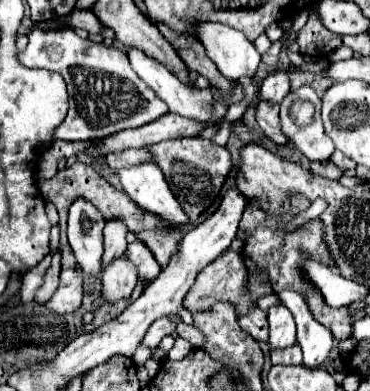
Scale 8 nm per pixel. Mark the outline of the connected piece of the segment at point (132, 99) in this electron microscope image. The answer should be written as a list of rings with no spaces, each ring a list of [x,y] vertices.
[[[72,29],[64,31],[28,31],[28,47],[18,53],[24,67],[48,69],[60,73],[68,85],[70,111],[54,137],[64,141],[104,139],[116,131],[136,129],[168,113],[168,105],[132,71],[124,49],[106,47],[90,39],[80,39]]]

